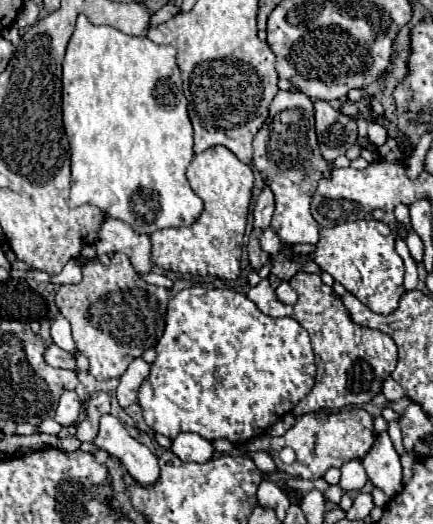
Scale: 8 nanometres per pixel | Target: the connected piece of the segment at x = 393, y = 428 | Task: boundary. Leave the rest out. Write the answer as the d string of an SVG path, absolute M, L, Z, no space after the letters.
M389 422L389 436L393 440L393 446L395 446L397 454L403 456L405 454L405 448L401 444L401 428L399 428L399 422Z

